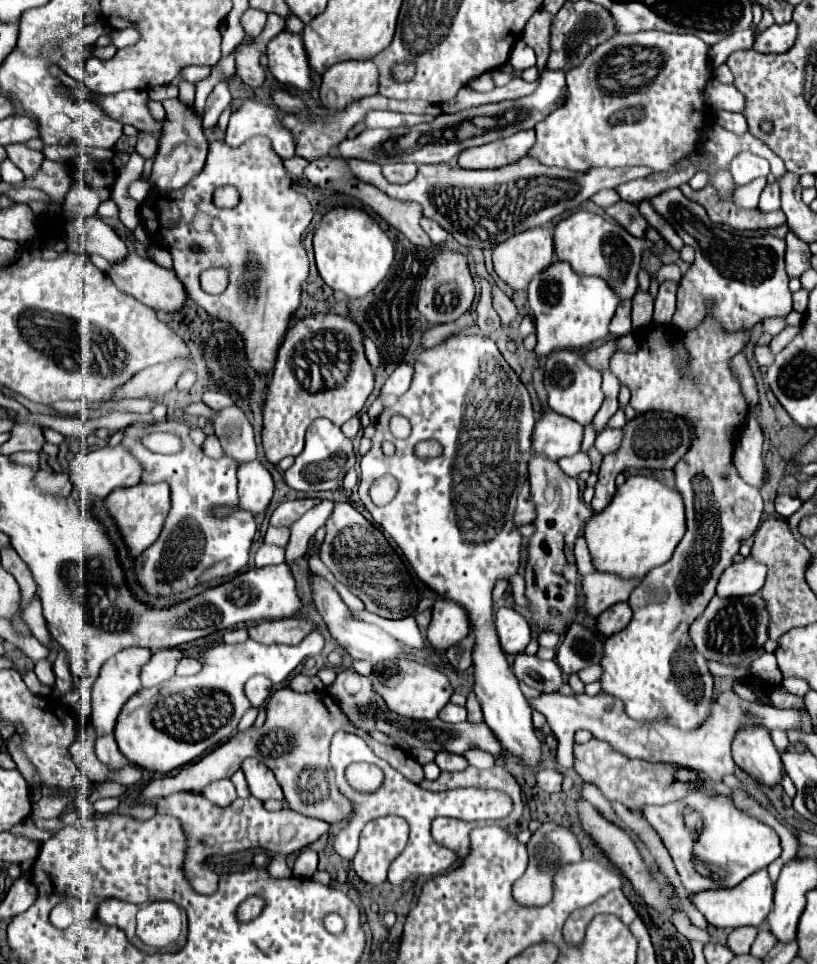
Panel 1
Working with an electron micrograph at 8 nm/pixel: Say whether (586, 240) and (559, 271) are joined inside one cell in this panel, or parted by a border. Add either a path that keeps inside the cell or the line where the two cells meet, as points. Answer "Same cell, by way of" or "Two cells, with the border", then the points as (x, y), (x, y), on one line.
Two cells, with the border (555, 259), (565, 260), (567, 263), (570, 263), (571, 267), (576, 272), (580, 272), (581, 275), (601, 276), (607, 283), (611, 284), (620, 300)

